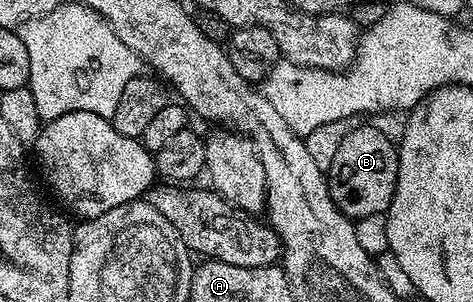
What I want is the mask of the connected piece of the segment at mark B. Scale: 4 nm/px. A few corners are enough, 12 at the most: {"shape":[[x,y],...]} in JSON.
{"shape":[[349,129],[326,167],[334,204],[353,220],[384,214],[397,143]]}

